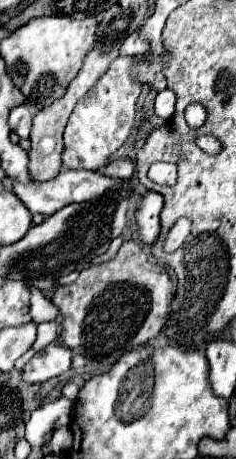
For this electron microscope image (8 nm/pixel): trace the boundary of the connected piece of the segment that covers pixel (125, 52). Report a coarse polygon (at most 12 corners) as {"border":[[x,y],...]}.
{"border":[[138,32],[130,34],[120,56],[132,56],[146,50],[148,44]]}

